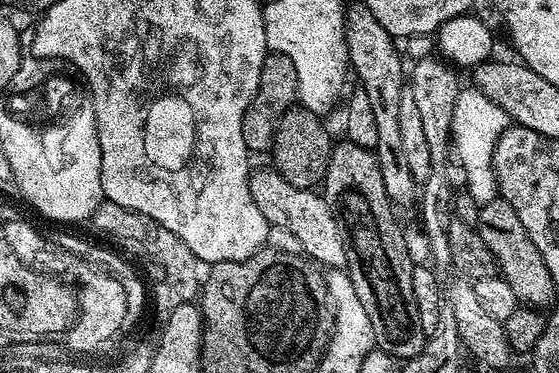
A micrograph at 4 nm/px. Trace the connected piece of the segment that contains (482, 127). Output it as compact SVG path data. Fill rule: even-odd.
M476 88L462 89L457 96L455 112L453 113L453 132L451 146L455 151L455 158L463 164L467 172L467 191L477 203L485 203L498 197L497 177L493 171L493 153L499 136L510 125L510 118L483 92Z

